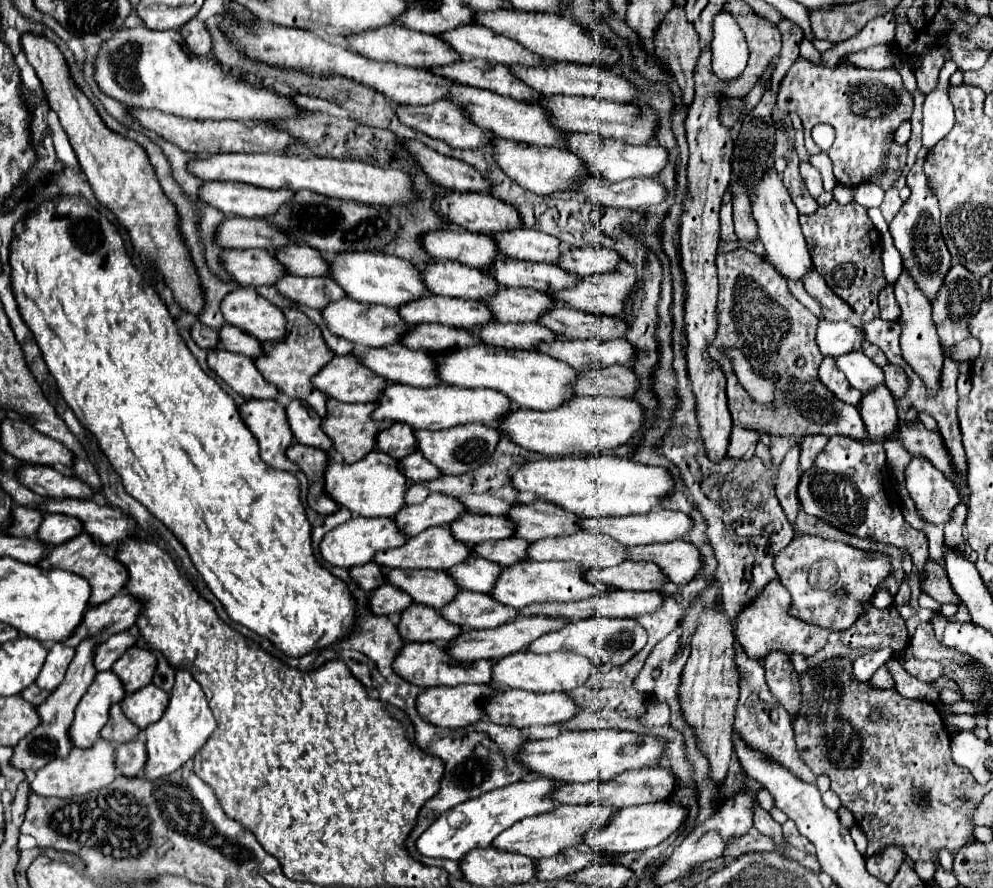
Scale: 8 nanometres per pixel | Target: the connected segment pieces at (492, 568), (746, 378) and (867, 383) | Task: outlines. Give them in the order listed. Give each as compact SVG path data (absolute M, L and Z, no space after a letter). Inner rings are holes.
M471 556L463 564L449 568L451 576L459 582L459 588L471 592L491 592L491 584L495 584L495 576L503 572L503 566L491 564L491 560L483 560L481 556Z
M733 350L729 354L733 358L735 374L739 382L743 384L743 388L749 392L749 396L753 400L759 400L761 404L771 404L773 402L773 380L767 380L763 374L755 374L751 370L751 364L739 350Z
M849 352L837 358L837 368L845 372L849 384L861 392L869 392L875 384L883 384L883 368L869 360L863 352Z

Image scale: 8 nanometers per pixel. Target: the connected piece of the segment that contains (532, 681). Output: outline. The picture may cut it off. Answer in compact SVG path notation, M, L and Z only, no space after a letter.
M515 652L513 656L501 658L493 668L493 684L505 688L521 688L529 692L569 692L593 674L593 670L601 670L601 662L597 668L585 656L575 652L551 652L551 654L533 654L533 652Z

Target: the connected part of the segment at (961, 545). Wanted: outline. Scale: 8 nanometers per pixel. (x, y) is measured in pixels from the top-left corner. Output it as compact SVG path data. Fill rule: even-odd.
M959 496L959 504L955 506L955 512L951 514L951 520L945 524L945 544L949 548L959 548L959 552L965 550L965 541L963 536L965 525L965 514L967 506L963 504L963 496Z

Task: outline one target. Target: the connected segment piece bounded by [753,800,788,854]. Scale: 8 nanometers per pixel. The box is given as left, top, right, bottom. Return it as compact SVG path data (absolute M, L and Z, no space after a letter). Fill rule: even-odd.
M757 800L753 804L754 827L762 834L771 837L776 845L777 854L781 854L781 848L788 845L782 834L782 826L775 822L768 811L759 806Z

